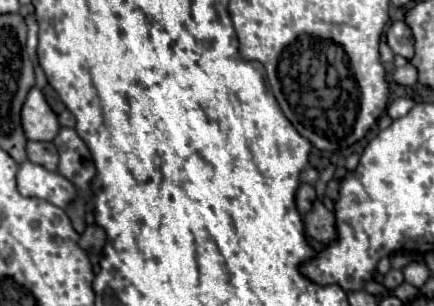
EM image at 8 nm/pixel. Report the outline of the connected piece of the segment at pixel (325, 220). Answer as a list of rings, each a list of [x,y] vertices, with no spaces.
[[[320,199],[312,203],[312,209],[304,215],[304,229],[306,233],[316,241],[316,243],[330,243],[336,239],[336,229],[334,229],[334,215],[324,207]]]

